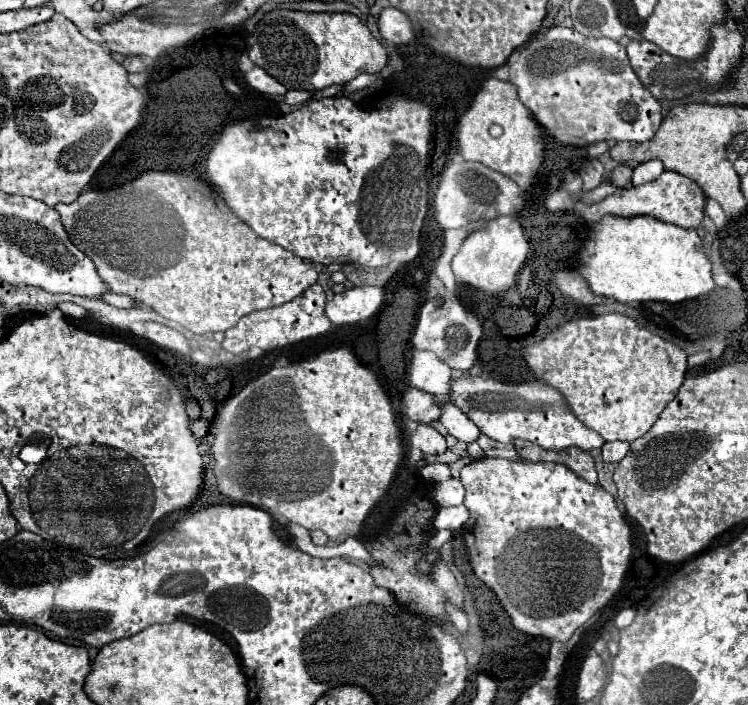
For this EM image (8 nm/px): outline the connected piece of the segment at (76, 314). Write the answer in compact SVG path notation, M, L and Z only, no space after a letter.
M60 302L60 304L56 304L56 308L58 308L64 316L68 316L68 318L82 318L82 316L88 314L82 306L72 304L72 302Z

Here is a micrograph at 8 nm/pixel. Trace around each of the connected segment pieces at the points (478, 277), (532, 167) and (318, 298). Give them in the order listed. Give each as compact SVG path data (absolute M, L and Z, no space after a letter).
M500 216L490 220L484 228L472 232L464 240L462 248L452 258L452 270L462 282L480 288L488 294L504 292L516 284L516 276L524 266L528 250L530 246L520 222L514 216Z
M488 78L476 94L472 106L464 112L458 124L458 150L464 160L482 162L484 166L508 176L522 190L530 188L544 156L544 142L532 112L518 100L516 88L510 82Z
M312 284L296 300L286 302L284 306L258 310L258 312L252 312L248 316L240 318L234 328L226 330L226 338L222 342L222 348L232 354L242 354L254 346L262 348L262 350L274 350L274 348L290 346L294 342L300 342L306 338L322 336L330 330L330 320L324 316L324 304L326 304L326 294L324 294L322 286Z

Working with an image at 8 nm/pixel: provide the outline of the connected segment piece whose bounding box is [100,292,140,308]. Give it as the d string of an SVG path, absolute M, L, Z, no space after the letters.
M108 292L108 294L100 296L100 298L104 302L108 302L108 304L112 304L112 306L118 306L118 308L136 308L140 304L140 302L136 302L130 296L120 296L120 294L112 294L112 292Z

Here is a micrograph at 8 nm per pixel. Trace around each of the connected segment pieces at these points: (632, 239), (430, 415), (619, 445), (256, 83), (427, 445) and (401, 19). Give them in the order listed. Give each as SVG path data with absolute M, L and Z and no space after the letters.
M604 216L590 228L584 250L580 252L580 274L592 292L614 298L622 304L630 302L684 302L710 294L716 284L712 278L712 262L704 254L702 238L696 230L660 224L652 218L614 218Z
M406 386L404 394L402 394L402 404L406 408L408 420L414 424L428 424L430 426L436 420L440 420L442 406L436 404L434 396L428 392Z
M606 442L602 446L602 458L606 462L620 462L630 450L628 442Z
M258 66L252 72L246 72L244 78L254 90L258 90L262 94L268 94L268 96L276 96L276 94L284 96L286 94L286 88L278 80L274 80L270 74L266 74L262 68L258 68Z
M416 426L410 438L412 446L418 446L424 456L442 456L446 452L446 440L438 434L438 430L432 426Z
M384 8L380 12L378 30L380 30L380 36L392 44L410 42L414 38L414 30L408 16L396 8Z

